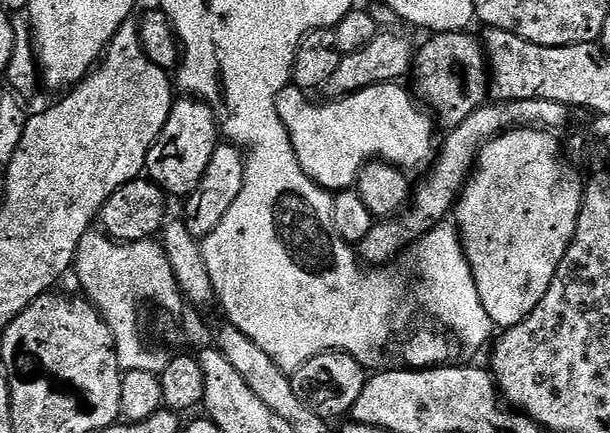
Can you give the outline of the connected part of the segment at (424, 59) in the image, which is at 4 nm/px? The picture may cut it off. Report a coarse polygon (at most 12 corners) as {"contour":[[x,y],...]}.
{"contour":[[470,31],[414,54],[413,92],[446,131],[487,104],[486,50]]}

